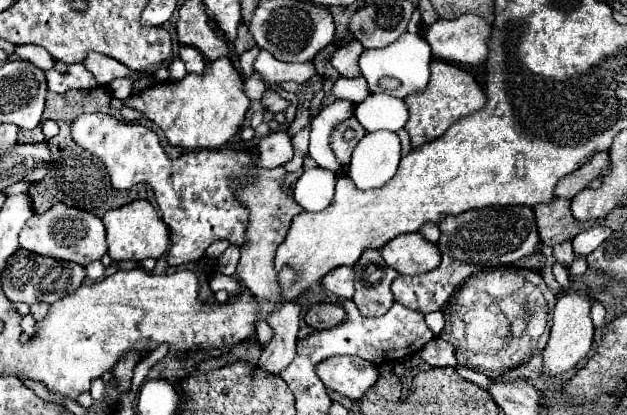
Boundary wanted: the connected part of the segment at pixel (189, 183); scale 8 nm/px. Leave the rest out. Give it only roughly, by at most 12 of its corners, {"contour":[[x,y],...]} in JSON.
{"contour":[[106,113],[72,139],[114,189],[152,185],[172,233],[168,263],[244,243],[230,187],[240,147],[170,159],[152,129]]}

